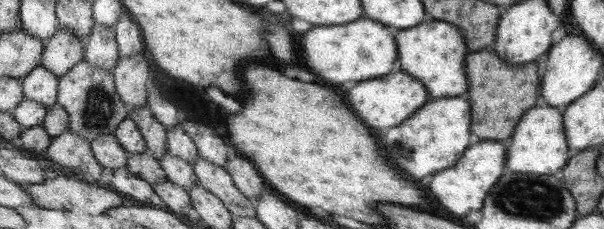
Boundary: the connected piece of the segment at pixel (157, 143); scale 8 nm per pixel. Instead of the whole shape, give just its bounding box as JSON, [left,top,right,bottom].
[128,105,168,161]

